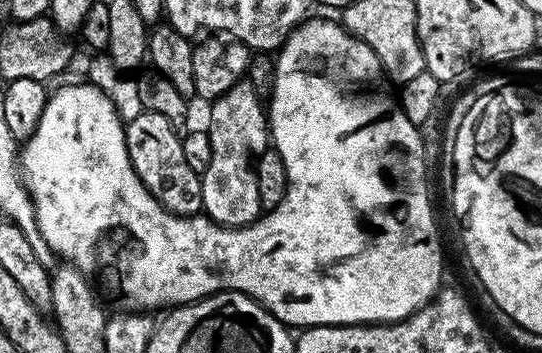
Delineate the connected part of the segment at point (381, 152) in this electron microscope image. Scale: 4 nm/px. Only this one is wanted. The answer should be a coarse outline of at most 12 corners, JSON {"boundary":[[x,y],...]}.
{"boundary":[[375,50],[276,53],[279,206],[167,211],[88,82],[19,152],[50,253],[125,310],[241,292],[394,324],[443,287],[422,129]]}

